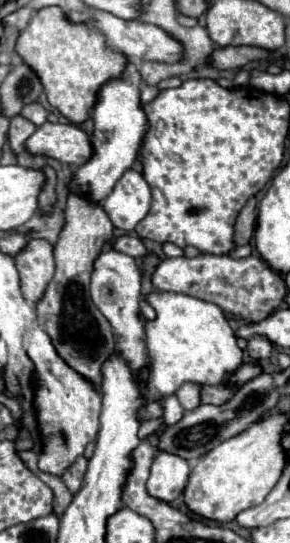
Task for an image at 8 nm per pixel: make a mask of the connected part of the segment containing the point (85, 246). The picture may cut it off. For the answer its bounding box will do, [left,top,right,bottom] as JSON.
[35,192,115,388]

